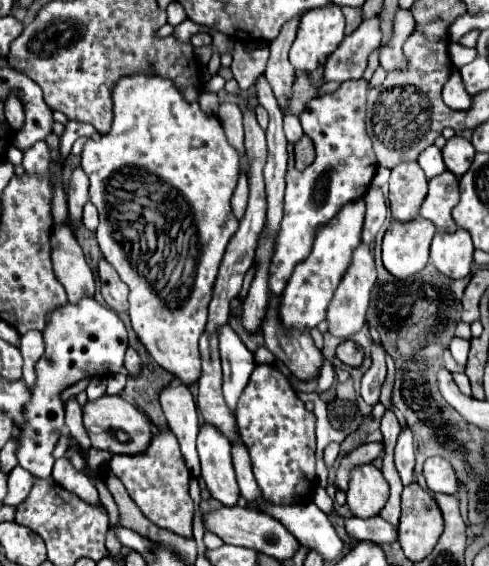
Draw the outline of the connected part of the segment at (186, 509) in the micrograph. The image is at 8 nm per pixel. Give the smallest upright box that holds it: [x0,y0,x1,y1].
[109,432,194,538]

